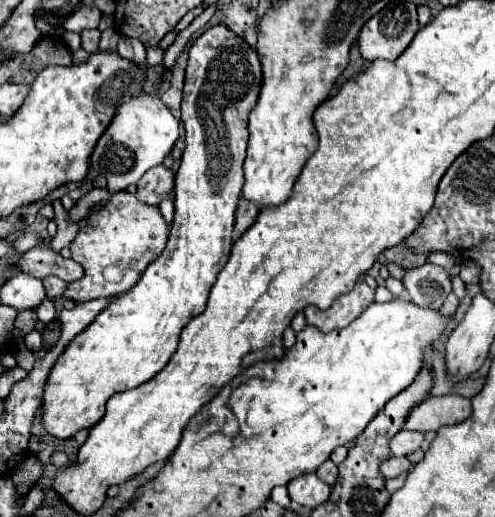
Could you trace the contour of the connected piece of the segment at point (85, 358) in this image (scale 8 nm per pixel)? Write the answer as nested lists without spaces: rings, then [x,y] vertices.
[[[215,25],[211,29],[207,29],[201,37],[195,39],[191,51],[189,51],[189,65],[187,65],[187,75],[185,75],[185,89],[183,89],[183,105],[181,105],[181,119],[185,123],[185,149],[183,149],[183,157],[181,157],[181,165],[175,177],[175,219],[171,223],[169,229],[169,241],[165,245],[165,251],[161,253],[161,257],[157,257],[143,273],[143,277],[139,279],[139,283],[129,289],[125,295],[121,295],[115,303],[109,305],[109,309],[101,311],[97,315],[97,319],[85,329],[85,333],[79,333],[67,347],[65,351],[59,355],[59,359],[55,361],[51,373],[49,373],[49,381],[45,381],[45,389],[43,389],[43,401],[41,401],[41,423],[45,427],[45,431],[57,439],[69,439],[73,437],[77,431],[81,429],[91,429],[95,423],[101,421],[101,417],[105,415],[105,403],[111,395],[119,393],[119,391],[127,391],[127,389],[135,389],[141,383],[147,383],[153,375],[157,375],[171,359],[171,355],[177,351],[177,343],[179,343],[179,335],[183,331],[183,327],[197,317],[199,313],[203,313],[207,299],[209,299],[209,291],[215,285],[215,279],[219,275],[219,271],[225,267],[227,259],[229,259],[229,251],[231,251],[231,231],[233,231],[233,223],[235,223],[235,209],[237,209],[237,201],[241,197],[241,187],[243,187],[243,161],[245,161],[245,149],[247,149],[247,115],[253,109],[257,97],[259,97],[259,89],[261,89],[261,63],[257,57],[257,51],[251,49],[241,37],[237,37],[231,29],[227,29],[225,25]]]

